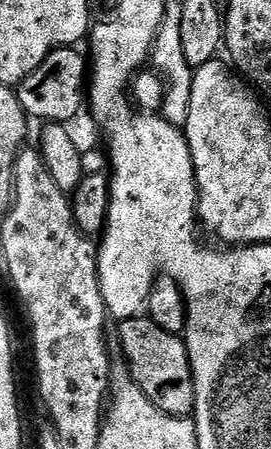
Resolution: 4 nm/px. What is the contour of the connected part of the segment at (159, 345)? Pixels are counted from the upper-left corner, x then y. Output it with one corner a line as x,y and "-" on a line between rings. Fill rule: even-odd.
134,317
120,320
117,339
121,342
121,351
125,354
127,370
143,389
143,393
163,413
189,417
193,414
195,389
193,388
193,370
189,364
189,354
185,340
180,334
165,332
148,317

